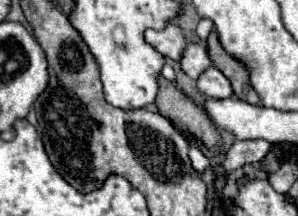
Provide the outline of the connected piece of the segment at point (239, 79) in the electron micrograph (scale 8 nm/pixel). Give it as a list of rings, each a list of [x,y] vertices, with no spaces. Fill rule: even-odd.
[[[214,31],[208,35],[208,55],[212,59],[212,65],[228,77],[236,99],[242,99],[250,105],[260,103],[260,97],[248,85],[248,69],[244,69],[244,65],[240,65],[234,57],[228,57],[228,53],[224,53],[224,49],[220,49],[220,41]]]

